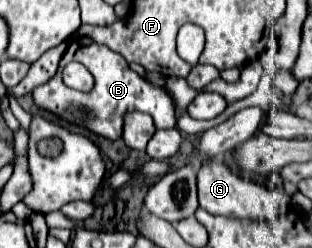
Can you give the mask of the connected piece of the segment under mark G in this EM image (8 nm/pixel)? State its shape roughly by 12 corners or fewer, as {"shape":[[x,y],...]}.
{"shape":[[222,162],[198,172],[200,208],[276,222],[290,196]]}

